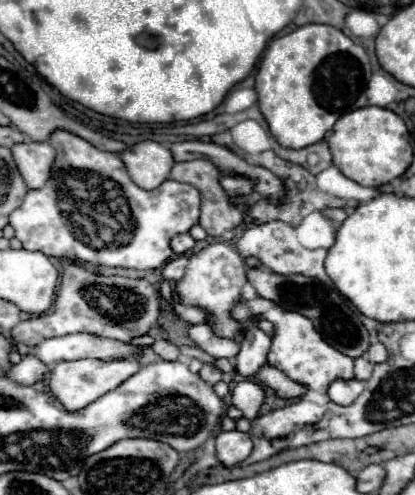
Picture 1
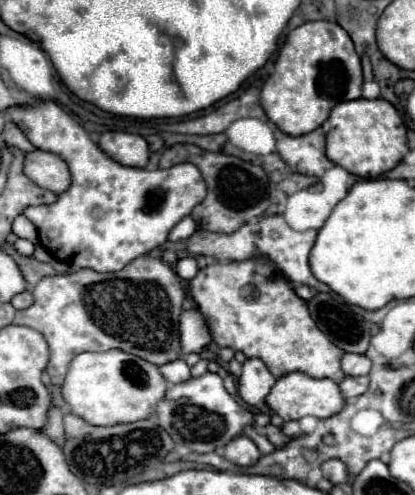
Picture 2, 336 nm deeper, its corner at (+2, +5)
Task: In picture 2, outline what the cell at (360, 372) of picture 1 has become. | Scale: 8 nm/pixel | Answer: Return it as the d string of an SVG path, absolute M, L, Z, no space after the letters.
M346 353L342 357L342 371L346 375L368 375L368 371L370 371L370 359L366 355Z

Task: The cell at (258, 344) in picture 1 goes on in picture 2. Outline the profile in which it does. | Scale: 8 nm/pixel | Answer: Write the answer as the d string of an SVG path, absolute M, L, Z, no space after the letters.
M246 359L246 363L242 365L242 375L238 379L238 389L240 389L240 397L248 405L258 407L258 411L262 413L270 413L266 405L266 397L274 383L276 379L270 375L270 371L260 359Z

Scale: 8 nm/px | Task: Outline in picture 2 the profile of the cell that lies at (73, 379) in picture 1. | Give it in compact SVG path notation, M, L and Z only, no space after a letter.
M110 349L104 353L80 353L78 357L74 357L62 383L62 397L70 405L70 411L74 415L86 419L92 425L120 425L150 417L156 403L164 397L166 387L168 383L160 375L156 365L150 365L148 361L142 361L140 357L134 357L130 353L122 353L120 349Z

